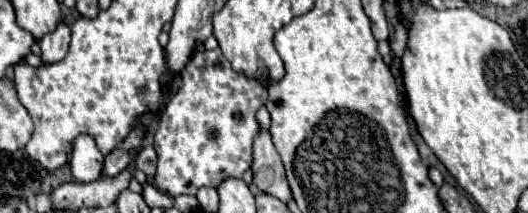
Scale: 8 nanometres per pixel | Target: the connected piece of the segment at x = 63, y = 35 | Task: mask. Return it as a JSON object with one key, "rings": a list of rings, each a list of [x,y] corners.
{"rings":[[[60,21],[58,27],[52,33],[46,33],[40,41],[42,47],[42,61],[44,63],[56,63],[62,61],[64,55],[68,53],[68,45],[70,45],[70,27]]]}

